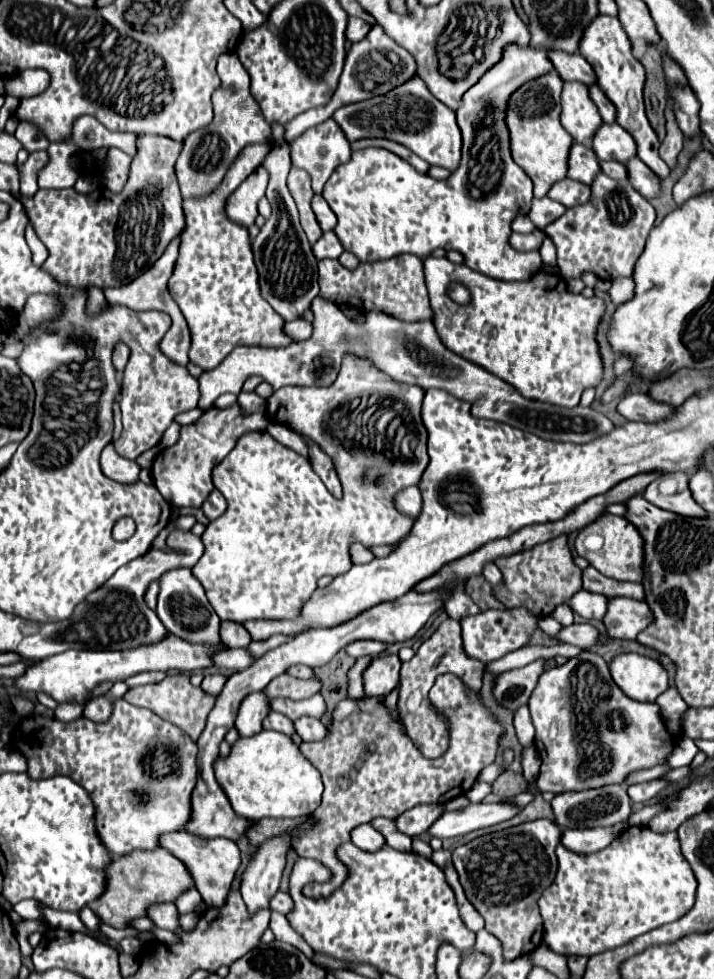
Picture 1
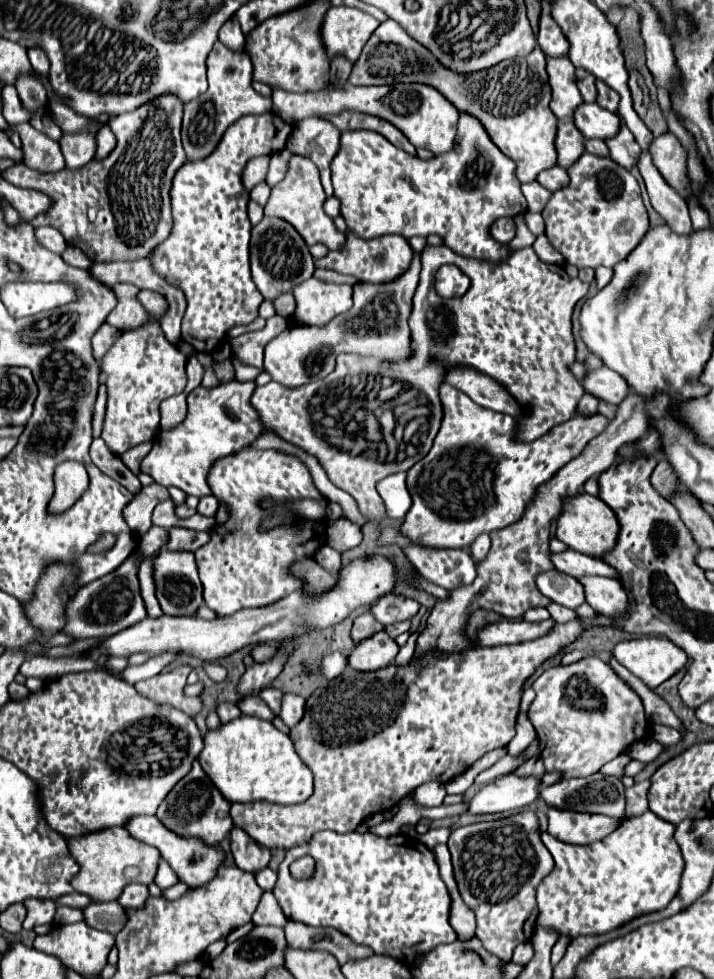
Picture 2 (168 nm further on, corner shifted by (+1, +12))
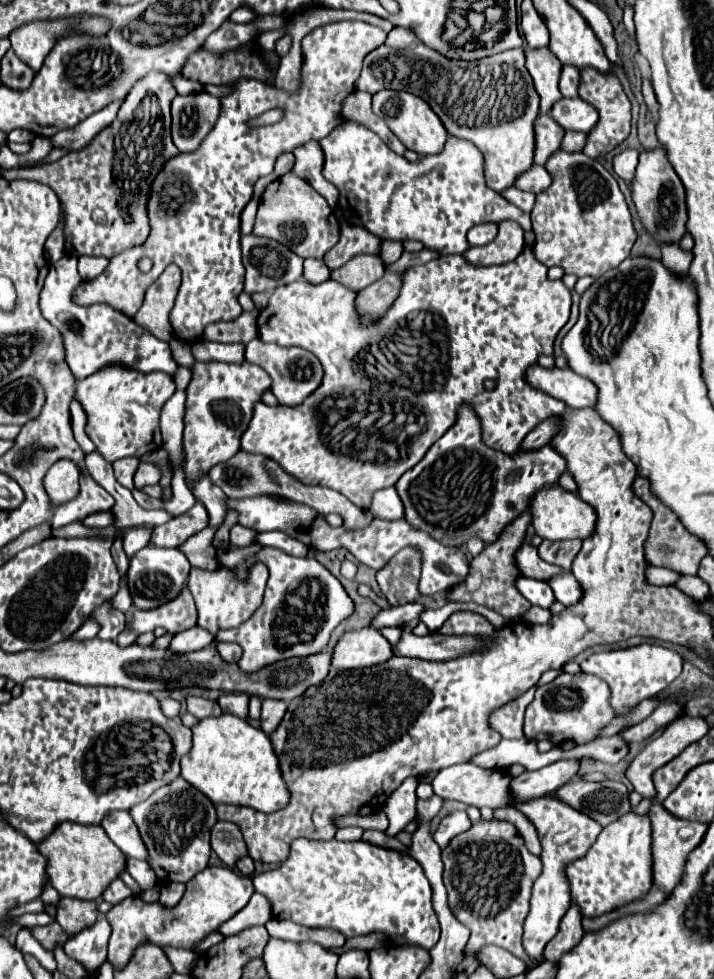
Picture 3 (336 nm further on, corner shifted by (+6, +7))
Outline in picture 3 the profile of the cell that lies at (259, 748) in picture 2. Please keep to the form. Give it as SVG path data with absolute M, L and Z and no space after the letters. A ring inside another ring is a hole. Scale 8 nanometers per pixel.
M231 714L203 718L191 730L193 748L181 760L181 776L209 796L213 804L249 806L259 812L277 812L289 804L291 792L283 780L273 744L263 730Z

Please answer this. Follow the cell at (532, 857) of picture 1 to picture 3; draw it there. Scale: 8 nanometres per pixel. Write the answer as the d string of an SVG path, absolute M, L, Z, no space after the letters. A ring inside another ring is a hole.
M479 820L443 848L443 864L443 882L447 886L449 906L455 918L471 930L471 938L465 946L467 956L477 960L475 954L493 944L527 962L527 954L521 946L523 920L529 912L533 882L543 872L543 862L527 850L519 830L511 822Z

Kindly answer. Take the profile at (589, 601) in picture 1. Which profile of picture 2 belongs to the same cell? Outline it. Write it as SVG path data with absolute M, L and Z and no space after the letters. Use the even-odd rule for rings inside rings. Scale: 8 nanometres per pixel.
M552 569L536 575L536 587L540 593L548 595L548 599L558 605L576 609L578 605L584 603L584 593L580 583L574 577L564 575L560 571Z

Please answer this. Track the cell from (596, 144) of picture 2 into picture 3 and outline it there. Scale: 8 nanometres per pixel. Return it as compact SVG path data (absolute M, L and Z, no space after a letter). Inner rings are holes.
M565 132L561 148L567 150L567 152L583 152L585 144L587 144L587 134L583 134L583 132Z

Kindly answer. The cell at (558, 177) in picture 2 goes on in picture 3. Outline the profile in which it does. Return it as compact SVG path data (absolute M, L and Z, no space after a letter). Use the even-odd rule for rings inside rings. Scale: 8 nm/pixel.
M533 164L531 170L527 170L523 176L519 176L519 182L515 182L517 188L539 194L545 192L551 186L551 174L547 174L547 170L539 164Z

